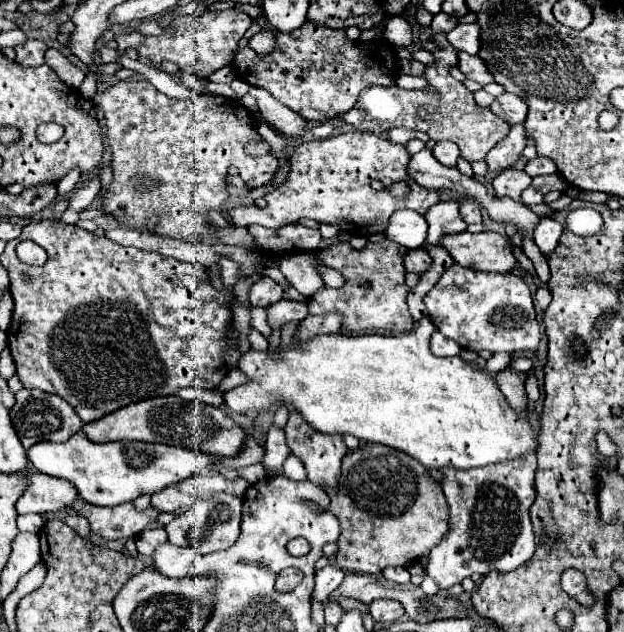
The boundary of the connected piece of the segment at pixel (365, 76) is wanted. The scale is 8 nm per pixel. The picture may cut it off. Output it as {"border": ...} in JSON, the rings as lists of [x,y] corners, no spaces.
{"border":[[[266,16],[254,18],[250,30],[242,36],[238,50],[232,58],[236,78],[268,90],[280,104],[298,112],[306,120],[326,122],[338,114],[348,112],[356,102],[360,90],[378,84],[394,86],[398,76],[398,56],[396,46],[388,40],[350,40],[346,30],[322,26],[316,22],[304,22],[298,30],[284,34],[274,30],[278,48],[268,56],[258,56],[248,46],[248,38],[260,30],[272,30]]]}

